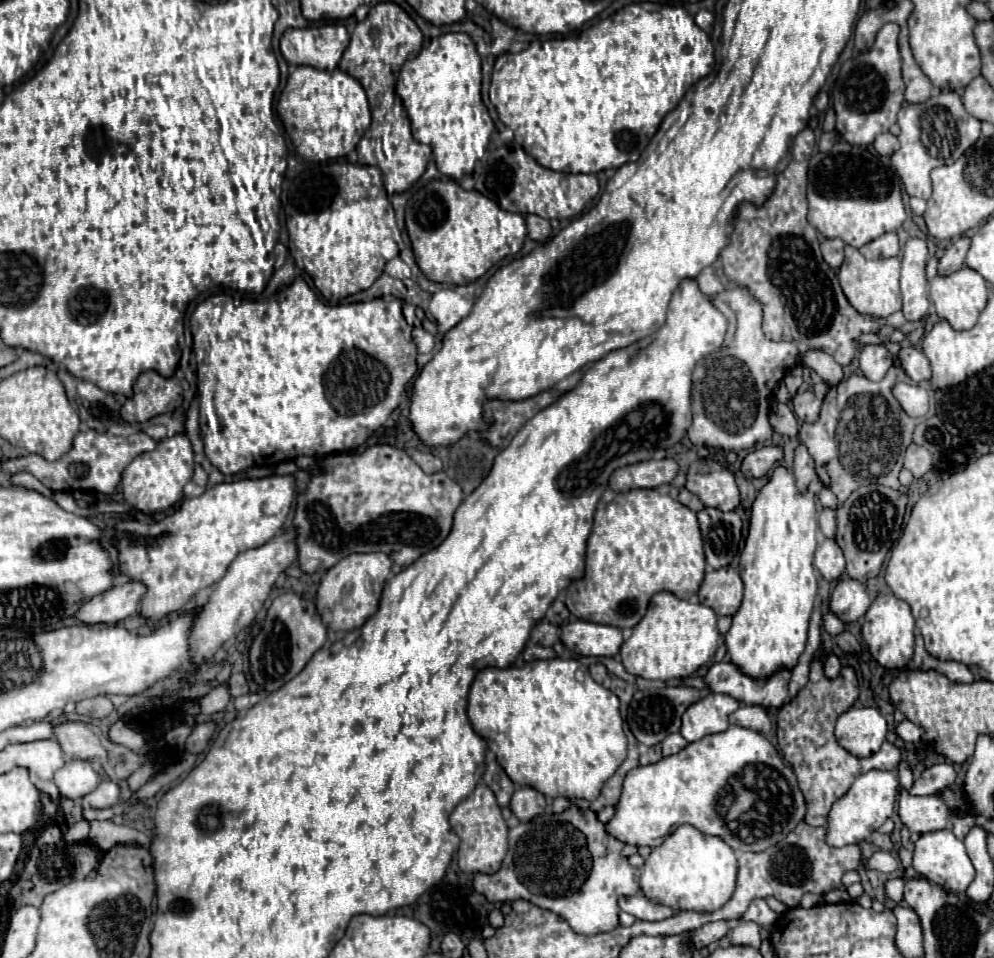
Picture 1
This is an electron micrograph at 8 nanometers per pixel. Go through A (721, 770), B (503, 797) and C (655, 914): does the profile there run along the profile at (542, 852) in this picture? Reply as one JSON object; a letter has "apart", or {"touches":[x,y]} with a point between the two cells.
{"A":{"touches":[614,836]},"B":"apart","C":{"touches":[624,897]}}

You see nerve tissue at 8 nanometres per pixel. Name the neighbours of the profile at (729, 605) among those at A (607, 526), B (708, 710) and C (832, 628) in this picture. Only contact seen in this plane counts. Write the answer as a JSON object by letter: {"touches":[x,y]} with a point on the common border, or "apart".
{"A":{"touches":[701,582]},"B":"apart","C":"apart"}

